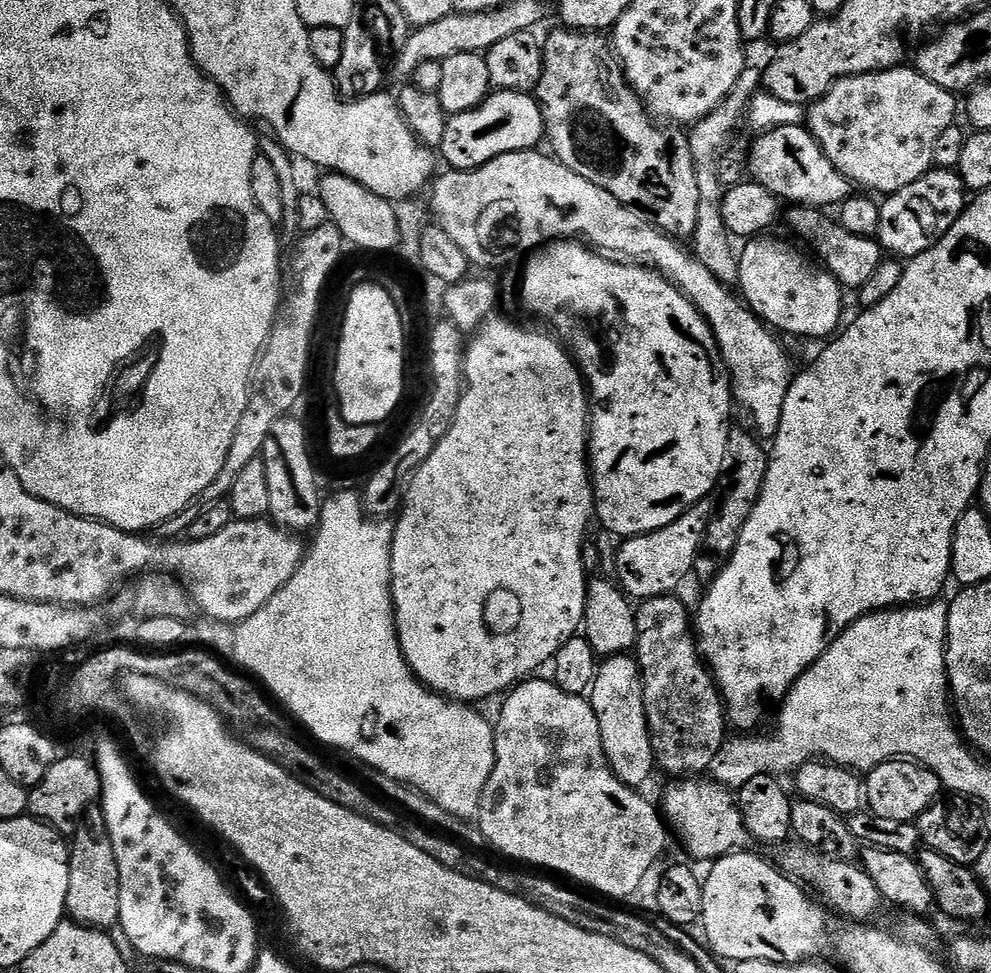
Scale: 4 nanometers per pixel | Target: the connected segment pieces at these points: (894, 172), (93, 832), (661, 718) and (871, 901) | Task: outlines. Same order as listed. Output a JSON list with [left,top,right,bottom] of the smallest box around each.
[[806,67,957,194],[66,806,119,930],[634,594,728,778],[779,842,885,921]]

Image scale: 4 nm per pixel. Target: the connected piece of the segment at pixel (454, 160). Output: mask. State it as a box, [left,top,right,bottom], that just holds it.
[438,90,544,172]

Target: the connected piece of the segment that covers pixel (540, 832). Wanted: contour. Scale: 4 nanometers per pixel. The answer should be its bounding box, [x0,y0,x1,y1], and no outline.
[480,678,665,897]

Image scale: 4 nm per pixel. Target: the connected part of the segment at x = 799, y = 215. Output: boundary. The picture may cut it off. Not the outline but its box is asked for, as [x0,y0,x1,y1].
[789,206,882,290]

